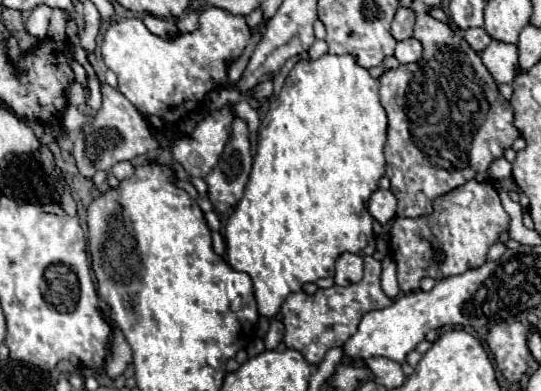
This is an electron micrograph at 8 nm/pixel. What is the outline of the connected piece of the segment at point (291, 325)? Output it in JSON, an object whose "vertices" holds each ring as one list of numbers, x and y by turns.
{"vertices":[[366,255,364,257,364,277,356,285,348,287,330,287,330,289,318,289,314,295,306,295,304,291,292,293,282,303,282,315,284,315,284,343,286,347,292,347,304,355,308,363,320,363,324,359,326,349,344,345,358,329,360,319,374,309,384,309,392,303,390,297,384,295,380,289,380,261]]}

